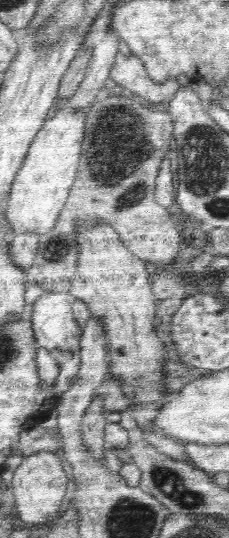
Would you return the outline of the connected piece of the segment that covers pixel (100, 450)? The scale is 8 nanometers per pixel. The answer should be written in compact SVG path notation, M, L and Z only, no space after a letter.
M94 397L86 414L83 416L81 429L83 443L94 458L103 459L106 444L104 442L105 426L108 423L102 397Z

